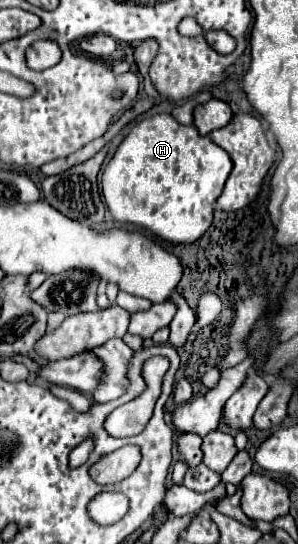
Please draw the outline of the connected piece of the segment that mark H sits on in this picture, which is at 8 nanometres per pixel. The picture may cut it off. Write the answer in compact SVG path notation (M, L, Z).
M159 113L139 121L121 141L107 169L101 189L113 221L135 225L169 243L195 243L213 223L213 205L231 173L231 157L207 135L199 135L195 125L181 125L169 113Z

